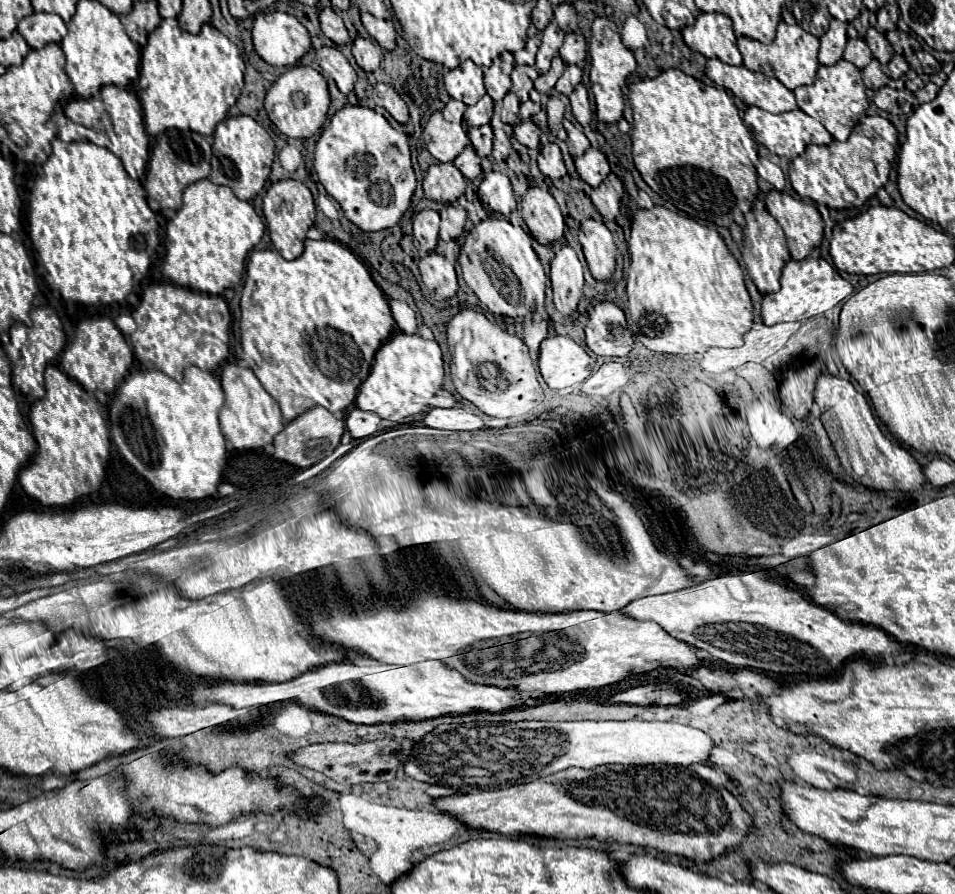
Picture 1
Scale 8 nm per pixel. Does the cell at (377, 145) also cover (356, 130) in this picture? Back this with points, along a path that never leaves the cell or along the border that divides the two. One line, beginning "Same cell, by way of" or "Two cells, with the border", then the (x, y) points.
Same cell, by way of (367, 134)

